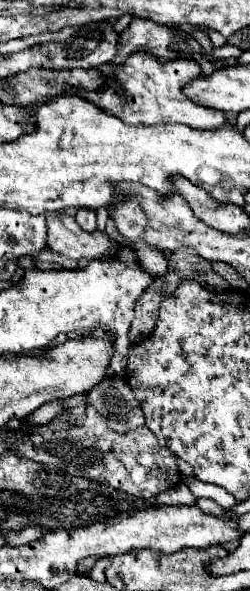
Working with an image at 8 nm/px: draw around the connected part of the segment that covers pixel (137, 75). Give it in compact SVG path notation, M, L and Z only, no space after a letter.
M131 55L125 65L115 67L113 79L117 79L125 91L129 91L129 103L125 99L117 99L117 95L97 95L97 91L73 91L79 97L93 101L97 107L119 117L129 125L155 125L155 123L185 123L193 129L217 129L223 127L229 119L223 111L213 111L209 107L193 103L185 97L183 87L193 79L201 77L201 65L193 59L173 59L167 63L157 63L157 59L149 59L149 55Z

